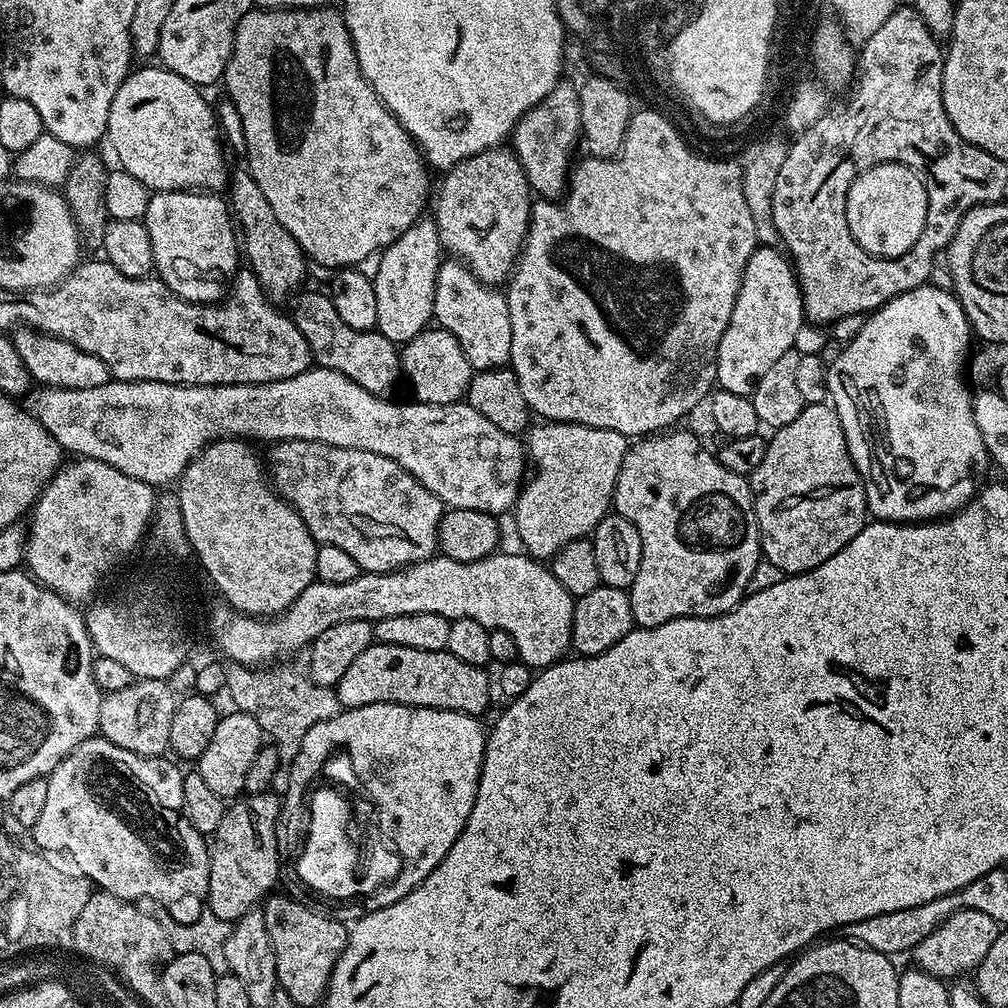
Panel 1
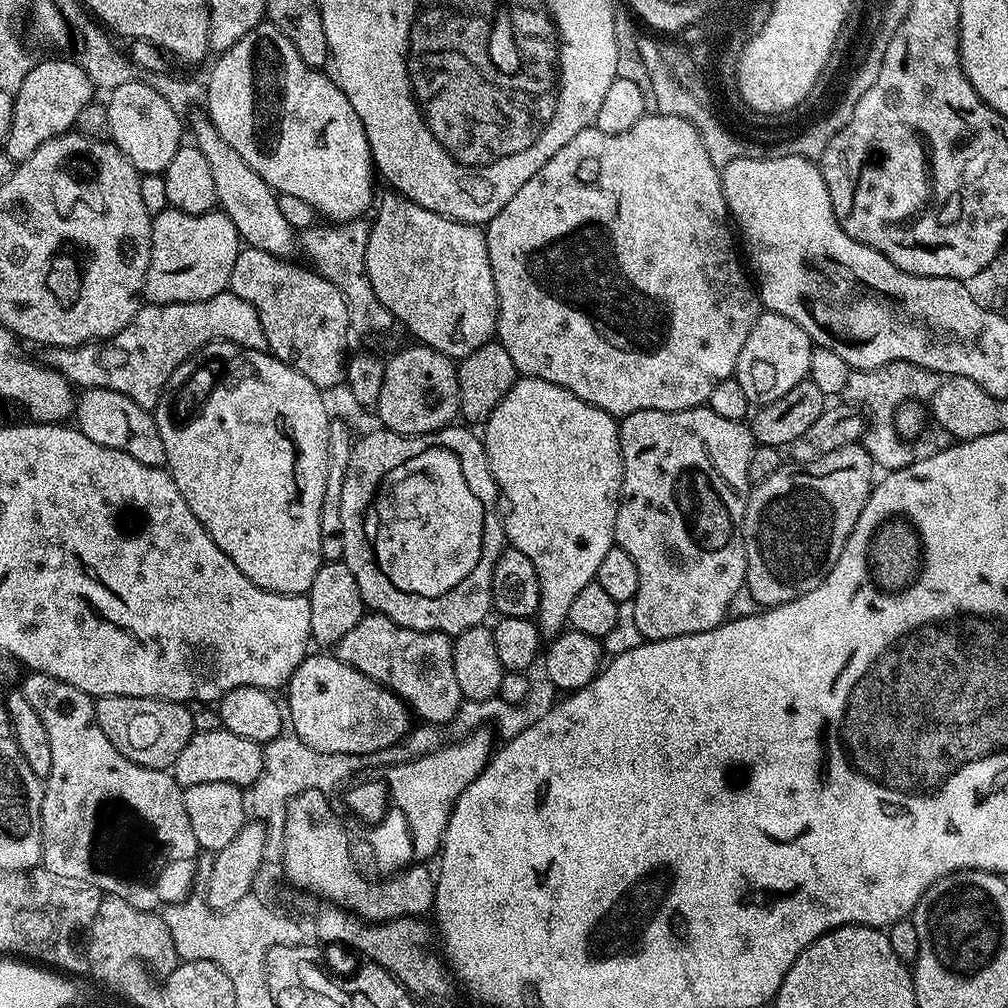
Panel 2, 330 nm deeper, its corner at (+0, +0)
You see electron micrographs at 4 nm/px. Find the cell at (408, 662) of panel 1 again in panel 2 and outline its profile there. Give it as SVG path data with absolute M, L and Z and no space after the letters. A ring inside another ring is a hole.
M334 654L305 656L298 670L294 670L294 674L288 679L287 692L286 716L290 721L291 731L303 744L310 746L310 750L318 750L322 754L375 757L379 752L394 746L403 736L408 735L414 724L413 713L396 693L374 682L366 674L354 670L349 664L343 664Z

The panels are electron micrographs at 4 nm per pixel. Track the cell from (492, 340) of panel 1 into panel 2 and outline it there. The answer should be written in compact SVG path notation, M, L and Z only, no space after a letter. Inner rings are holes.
M389 191L389 196L379 197L378 207L375 209L376 217L371 217L370 238L366 242L366 270L370 278L370 286L374 286L374 294L378 294L378 302L390 310L393 321L405 324L413 332L415 339L426 345L428 348L438 350L442 354L453 358L463 358L474 354L478 346L489 343L496 336L496 319L498 318L498 294L494 286L494 274L490 270L490 254L488 253L488 238L483 227L475 228L472 224L463 224L463 219L453 218L451 215L442 212L431 212L422 206L408 200L399 192Z

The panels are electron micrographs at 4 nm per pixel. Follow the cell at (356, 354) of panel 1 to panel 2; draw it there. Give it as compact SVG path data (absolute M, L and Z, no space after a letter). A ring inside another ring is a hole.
M247 246L241 247L238 258L234 262L234 270L230 270L230 282L228 288L238 298L250 302L254 310L258 310L258 322L262 322L262 334L266 334L268 343L267 351L276 359L281 360L286 366L298 370L314 386L321 390L329 390L336 383L343 381L346 376L346 351L344 347L348 344L350 337L350 325L346 314L346 298L319 272L303 263L291 264L291 259L283 256L275 256L266 250L258 250Z

